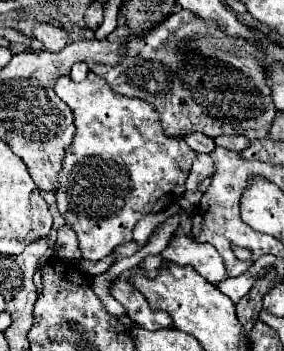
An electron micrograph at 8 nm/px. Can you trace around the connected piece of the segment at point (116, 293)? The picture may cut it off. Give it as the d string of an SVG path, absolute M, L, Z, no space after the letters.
M124 272L114 284L112 284L112 296L126 308L128 318L146 330L160 330L160 328L168 328L170 326L170 316L166 316L166 312L154 312L148 304L148 300L144 300L142 292L138 292L128 278L132 276L132 272Z

